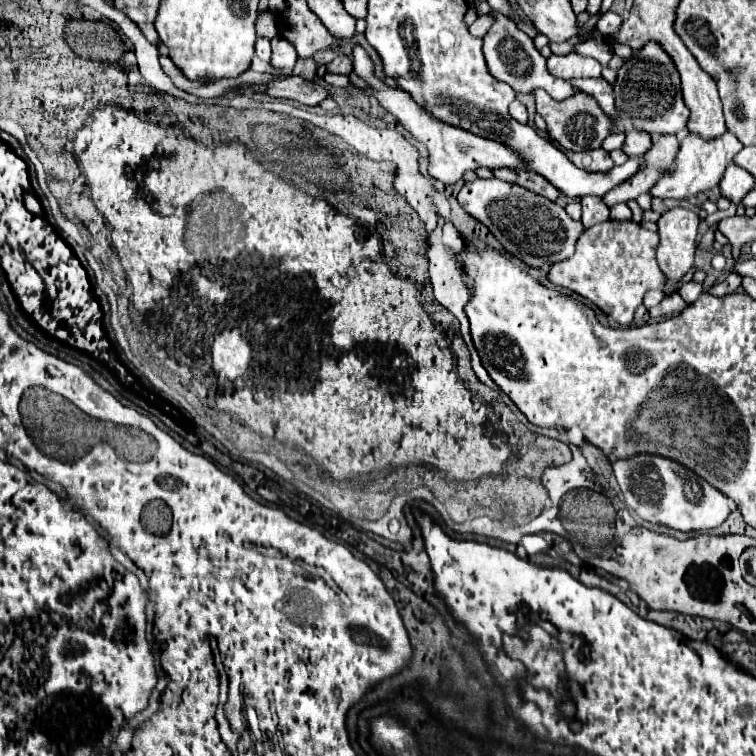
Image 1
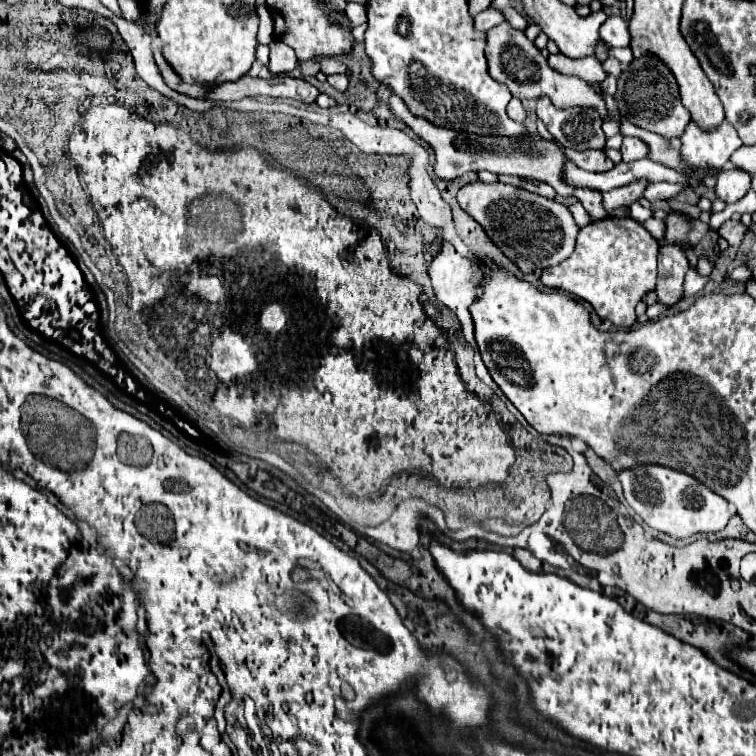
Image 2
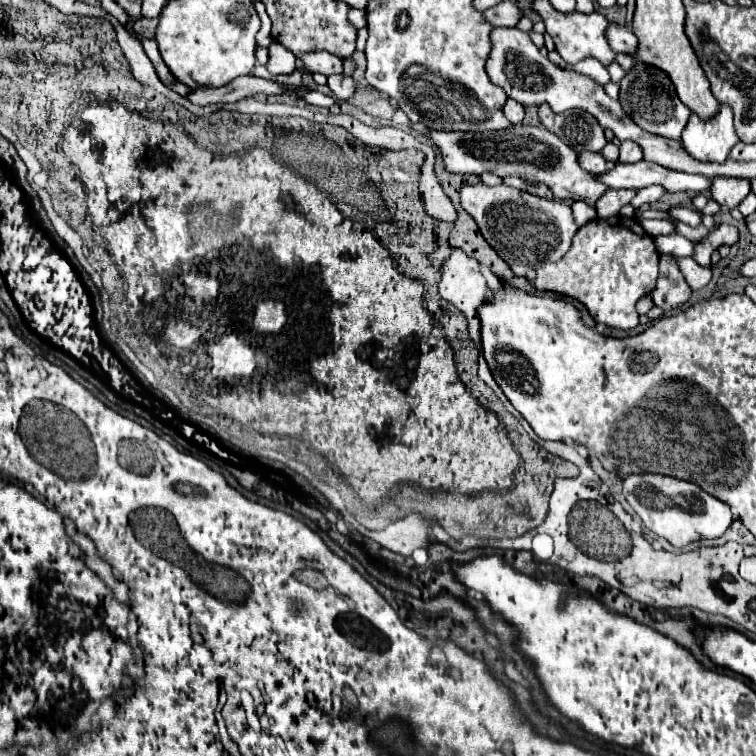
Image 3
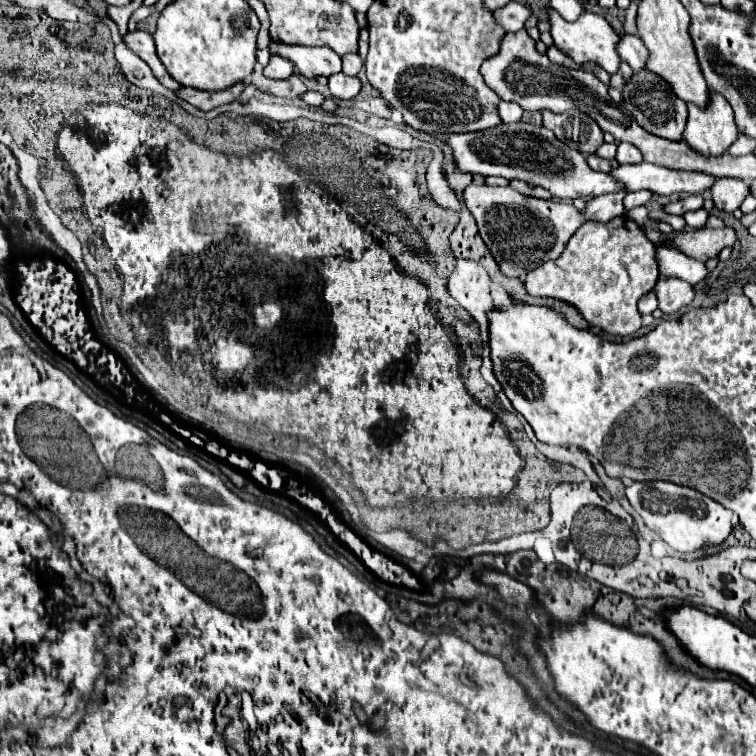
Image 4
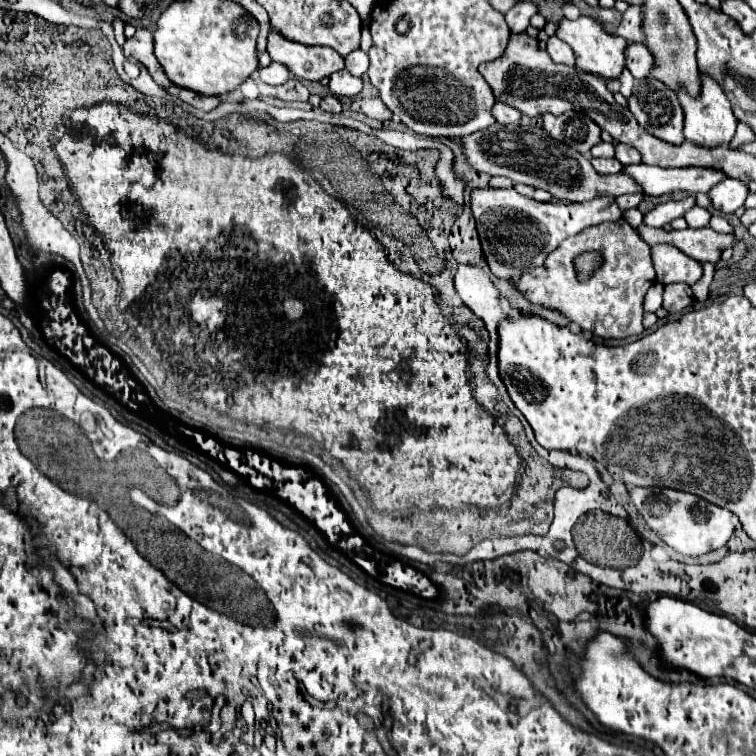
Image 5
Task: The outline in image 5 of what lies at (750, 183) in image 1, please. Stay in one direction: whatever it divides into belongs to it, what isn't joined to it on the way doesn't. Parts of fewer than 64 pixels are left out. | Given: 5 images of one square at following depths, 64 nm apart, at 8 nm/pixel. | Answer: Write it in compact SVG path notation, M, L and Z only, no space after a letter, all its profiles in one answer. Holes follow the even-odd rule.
M724 178L716 186L712 186L708 196L712 200L712 206L718 212L732 214L734 210L738 210L744 204L744 200L748 196L748 186L746 186L746 182L740 182L736 178Z

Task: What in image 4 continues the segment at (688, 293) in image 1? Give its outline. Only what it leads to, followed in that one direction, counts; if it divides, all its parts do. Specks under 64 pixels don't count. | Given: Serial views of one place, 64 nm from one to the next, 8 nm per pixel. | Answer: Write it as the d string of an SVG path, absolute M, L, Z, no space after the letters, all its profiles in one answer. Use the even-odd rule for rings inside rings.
M658 246L656 260L658 260L660 272L664 272L666 276L682 278L692 286L698 286L700 282L704 282L708 278L708 270L706 270L704 262L692 260L686 254L678 252L678 250L670 250L670 248L660 248Z

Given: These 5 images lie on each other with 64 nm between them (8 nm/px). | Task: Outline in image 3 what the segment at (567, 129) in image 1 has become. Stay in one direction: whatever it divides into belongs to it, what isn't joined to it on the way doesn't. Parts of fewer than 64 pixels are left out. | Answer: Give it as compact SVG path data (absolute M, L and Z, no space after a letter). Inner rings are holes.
M540 104L538 116L546 130L554 132L560 140L564 140L564 144L568 144L576 152L600 152L606 146L604 130L590 112L568 110L556 114L548 104Z

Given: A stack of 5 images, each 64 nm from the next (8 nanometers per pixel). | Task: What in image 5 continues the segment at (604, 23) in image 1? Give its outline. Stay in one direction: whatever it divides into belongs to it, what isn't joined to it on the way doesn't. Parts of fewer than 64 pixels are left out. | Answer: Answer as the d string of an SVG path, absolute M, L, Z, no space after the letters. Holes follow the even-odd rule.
M628 42L628 48L624 52L626 56L626 68L632 72L634 78L648 78L654 58L650 54L650 50L644 44L636 44L636 42Z

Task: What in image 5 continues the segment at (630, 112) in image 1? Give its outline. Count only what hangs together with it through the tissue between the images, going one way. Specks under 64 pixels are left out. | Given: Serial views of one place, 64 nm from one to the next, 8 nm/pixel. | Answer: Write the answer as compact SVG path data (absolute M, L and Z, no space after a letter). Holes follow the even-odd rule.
M652 76L638 80L628 98L628 108L638 124L652 136L670 144L684 142L684 112L676 92L672 92L664 82Z

